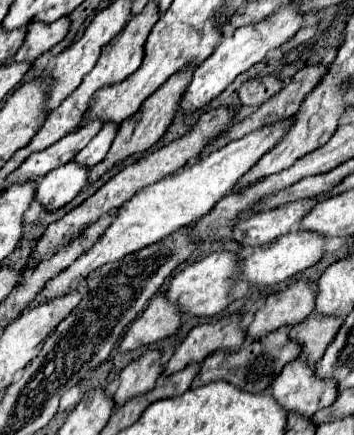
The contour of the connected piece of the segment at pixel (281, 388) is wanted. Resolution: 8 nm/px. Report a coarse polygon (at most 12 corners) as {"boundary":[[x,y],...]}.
{"boundary":[[290,362],[270,384],[286,412],[312,418],[332,406],[334,382]]}

